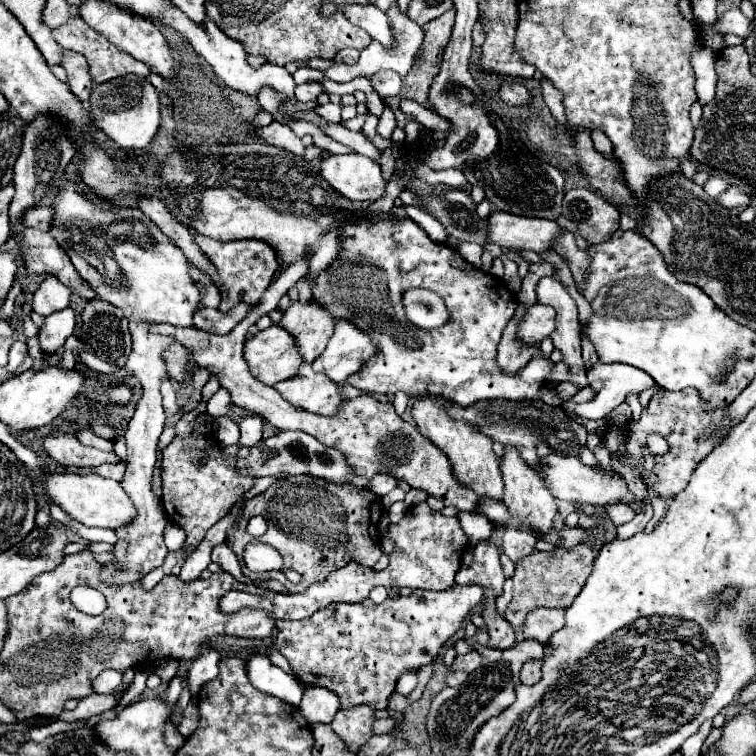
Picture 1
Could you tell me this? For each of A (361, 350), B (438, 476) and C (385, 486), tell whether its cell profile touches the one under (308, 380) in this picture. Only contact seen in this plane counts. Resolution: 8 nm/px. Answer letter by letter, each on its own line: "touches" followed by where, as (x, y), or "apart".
A: touches (323, 373)
B: touches (303, 408)
C: apart

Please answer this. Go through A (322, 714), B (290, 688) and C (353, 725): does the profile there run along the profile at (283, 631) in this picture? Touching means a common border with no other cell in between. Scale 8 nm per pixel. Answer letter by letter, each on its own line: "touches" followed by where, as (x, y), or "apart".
A: touches (328, 690)
B: touches (297, 680)
C: touches (359, 704)

